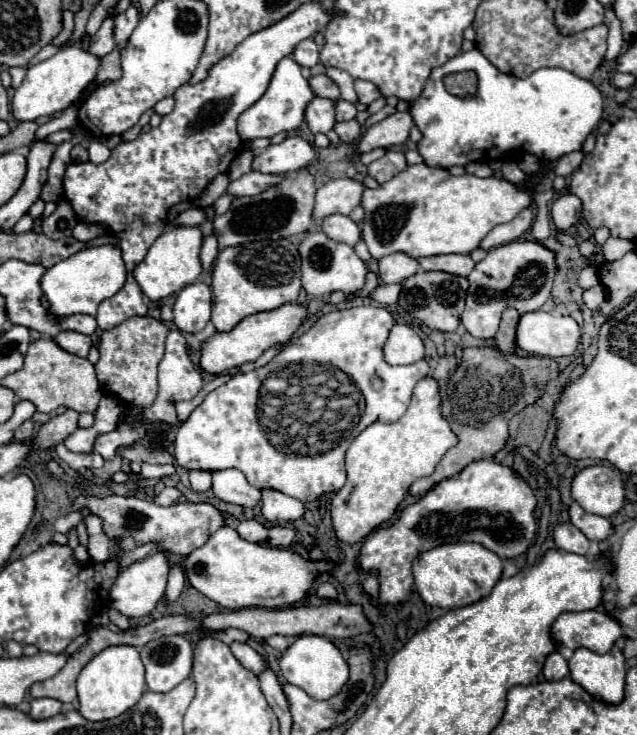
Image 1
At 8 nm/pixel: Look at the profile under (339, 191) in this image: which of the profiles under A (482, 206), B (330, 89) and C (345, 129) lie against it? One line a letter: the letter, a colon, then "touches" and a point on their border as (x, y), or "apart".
A: touches (362, 196)
B: apart
C: apart

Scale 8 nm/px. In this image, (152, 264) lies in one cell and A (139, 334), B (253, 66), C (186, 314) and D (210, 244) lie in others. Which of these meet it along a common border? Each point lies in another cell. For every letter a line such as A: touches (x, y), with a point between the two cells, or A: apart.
A: apart
B: touches (141, 262)
C: touches (187, 284)
D: touches (200, 257)

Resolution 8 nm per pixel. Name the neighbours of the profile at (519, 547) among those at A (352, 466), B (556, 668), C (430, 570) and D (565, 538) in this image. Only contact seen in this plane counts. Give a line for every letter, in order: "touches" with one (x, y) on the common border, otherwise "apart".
A: touches (374, 529)
B: apart
C: touches (448, 543)
D: apart

